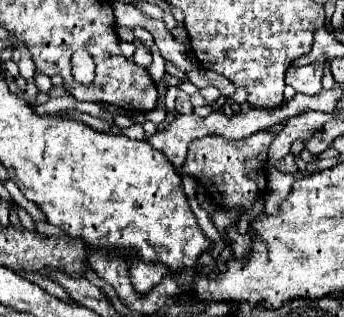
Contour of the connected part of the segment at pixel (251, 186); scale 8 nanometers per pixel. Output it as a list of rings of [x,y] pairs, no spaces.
[[[256,132],[256,136],[228,142],[220,136],[204,136],[200,140],[194,140],[188,146],[186,162],[180,170],[176,170],[180,176],[188,174],[194,176],[202,186],[208,186],[212,196],[222,208],[238,208],[244,206],[246,210],[252,208],[252,204],[258,200],[262,188],[266,188],[266,156],[268,146],[276,138],[276,132]]]

